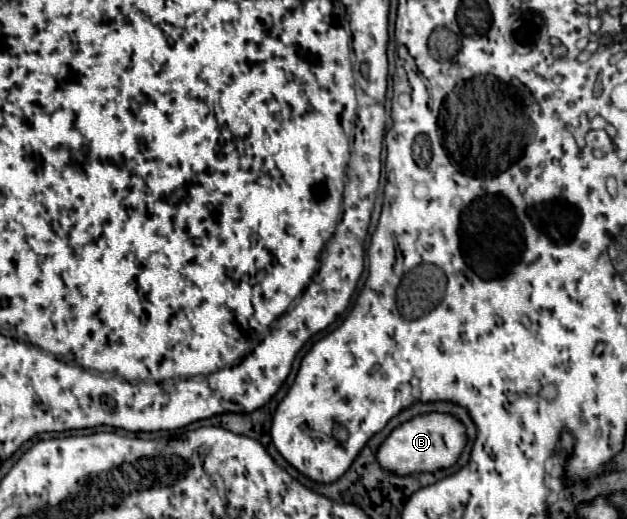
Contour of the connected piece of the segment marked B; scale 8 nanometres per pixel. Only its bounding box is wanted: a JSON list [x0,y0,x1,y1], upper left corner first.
[377,413,467,475]

